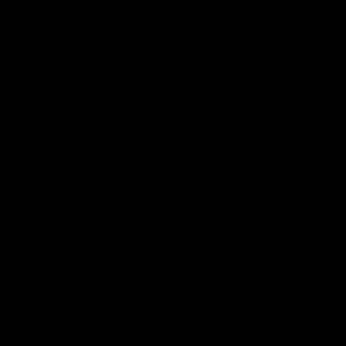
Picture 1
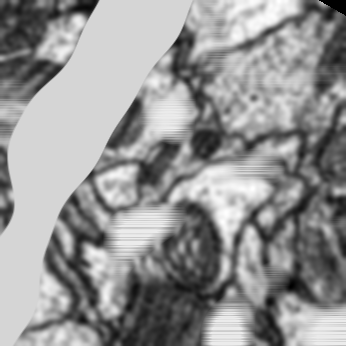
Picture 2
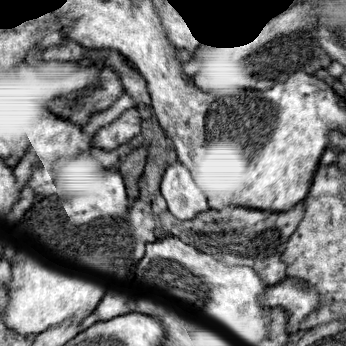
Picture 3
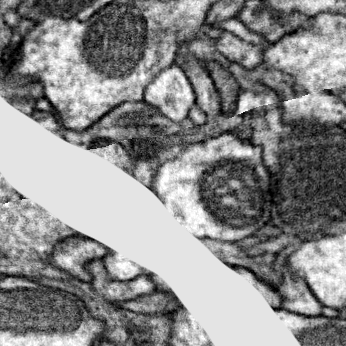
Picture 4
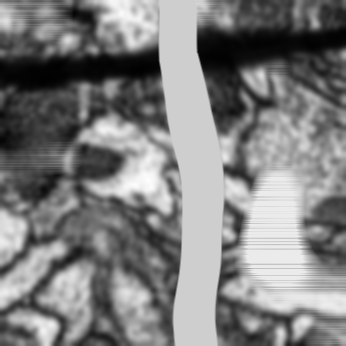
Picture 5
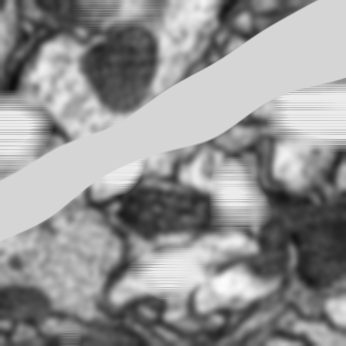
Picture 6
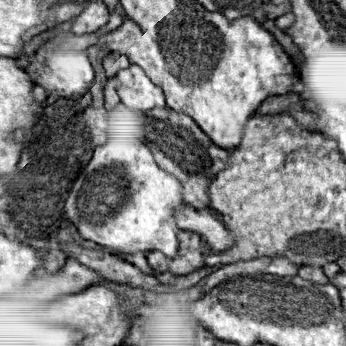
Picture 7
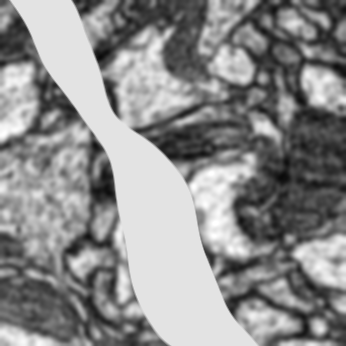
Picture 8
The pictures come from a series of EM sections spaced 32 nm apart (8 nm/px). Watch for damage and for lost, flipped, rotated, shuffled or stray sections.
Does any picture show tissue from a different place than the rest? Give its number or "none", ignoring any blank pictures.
none

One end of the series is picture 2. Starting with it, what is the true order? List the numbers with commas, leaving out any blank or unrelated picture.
2, 4, 3, 8, 7, 6, 5

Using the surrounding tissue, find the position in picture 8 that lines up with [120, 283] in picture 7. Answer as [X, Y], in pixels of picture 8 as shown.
[237, 296]

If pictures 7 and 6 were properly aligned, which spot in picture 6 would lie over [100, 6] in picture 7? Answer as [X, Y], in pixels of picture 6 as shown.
[232, 42]

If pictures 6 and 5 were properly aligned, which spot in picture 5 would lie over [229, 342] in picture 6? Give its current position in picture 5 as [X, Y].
[139, 245]

